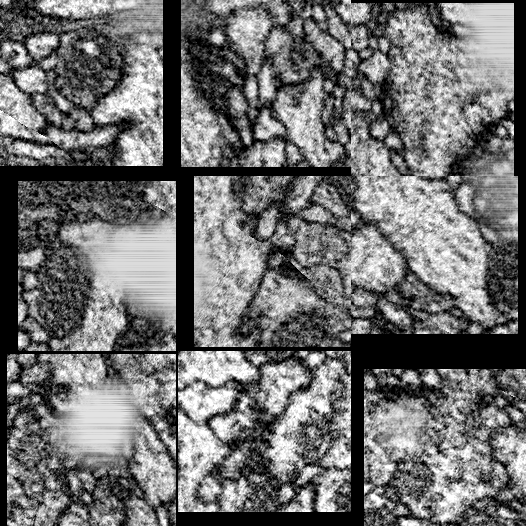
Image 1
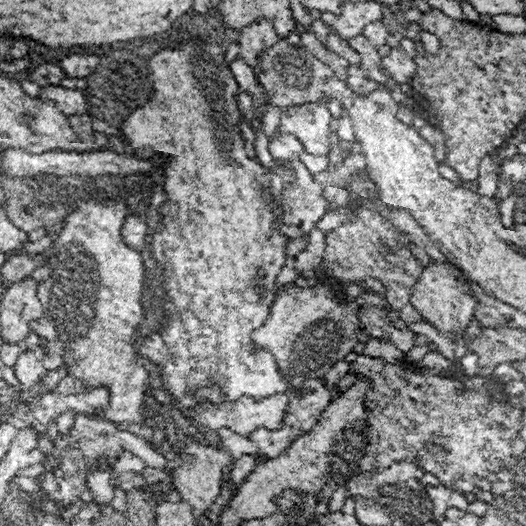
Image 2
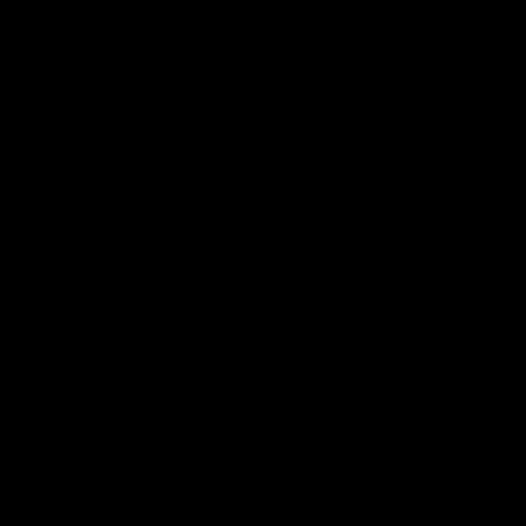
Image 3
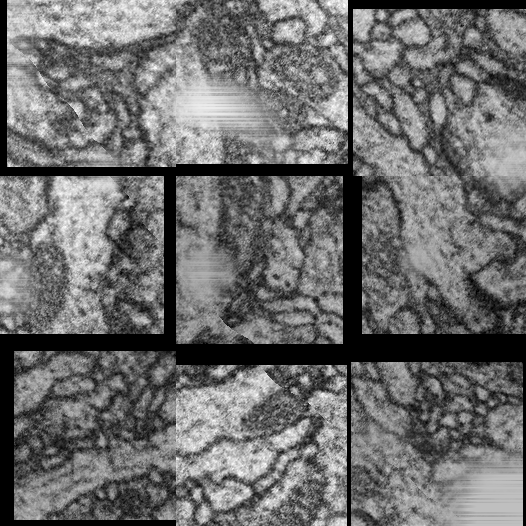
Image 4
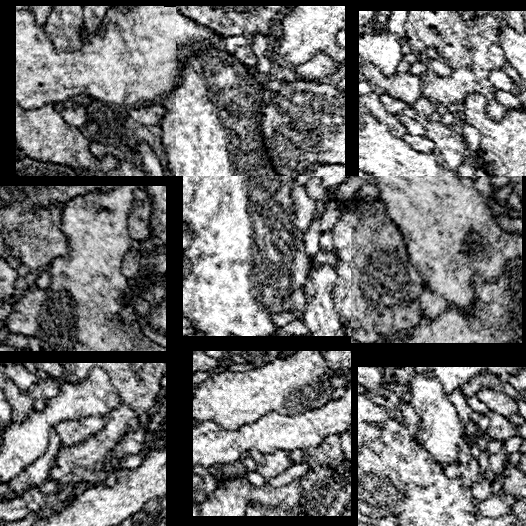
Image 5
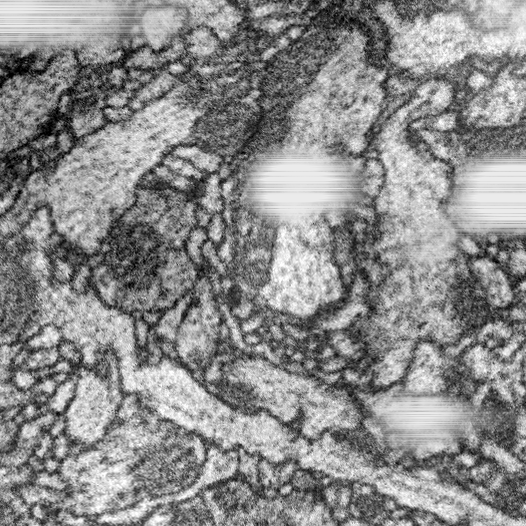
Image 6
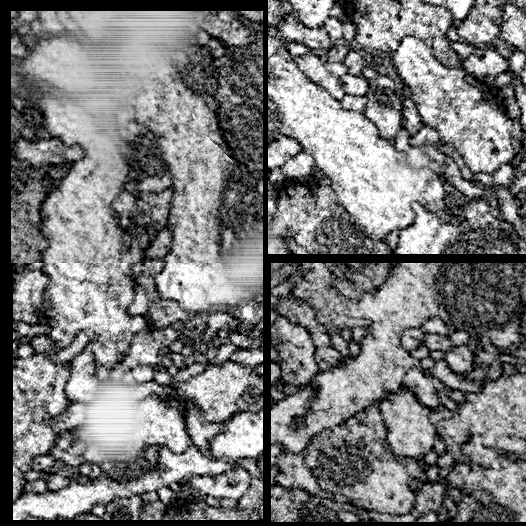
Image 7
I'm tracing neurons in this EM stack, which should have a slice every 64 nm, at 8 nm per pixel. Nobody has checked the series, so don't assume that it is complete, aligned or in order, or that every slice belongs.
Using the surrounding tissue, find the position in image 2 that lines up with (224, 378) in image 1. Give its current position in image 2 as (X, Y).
(267, 389)

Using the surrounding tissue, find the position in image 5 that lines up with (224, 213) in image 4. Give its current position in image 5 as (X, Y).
(257, 240)

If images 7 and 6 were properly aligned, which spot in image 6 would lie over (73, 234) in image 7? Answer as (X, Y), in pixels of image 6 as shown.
(421, 198)

